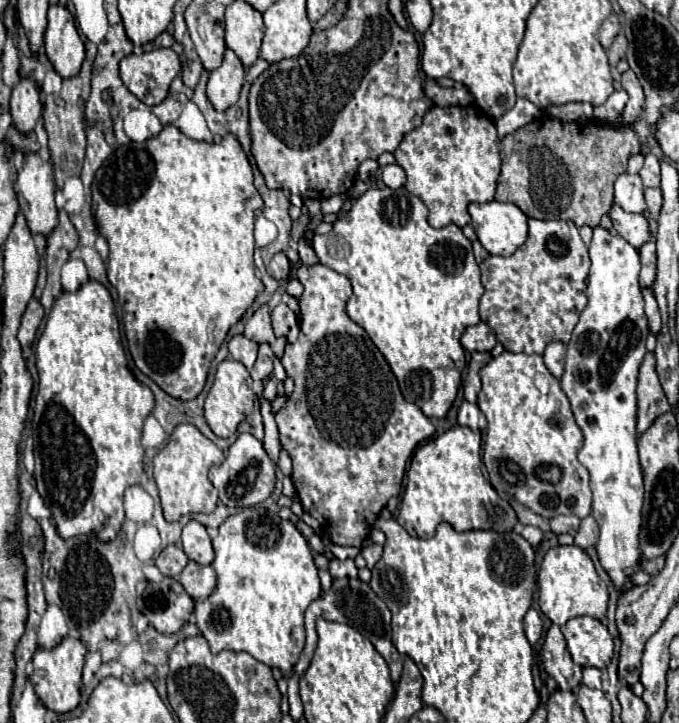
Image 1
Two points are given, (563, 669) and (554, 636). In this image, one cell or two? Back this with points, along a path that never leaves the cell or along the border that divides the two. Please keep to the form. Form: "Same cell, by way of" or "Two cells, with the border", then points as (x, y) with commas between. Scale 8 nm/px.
Same cell, by way of (557, 653)

